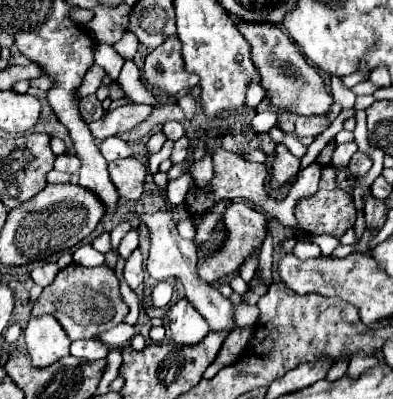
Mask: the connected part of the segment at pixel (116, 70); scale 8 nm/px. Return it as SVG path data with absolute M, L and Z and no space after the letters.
M98 44L96 48L96 60L98 66L102 66L106 70L106 74L116 82L122 66L124 66L124 58L114 50L114 46L110 44Z

